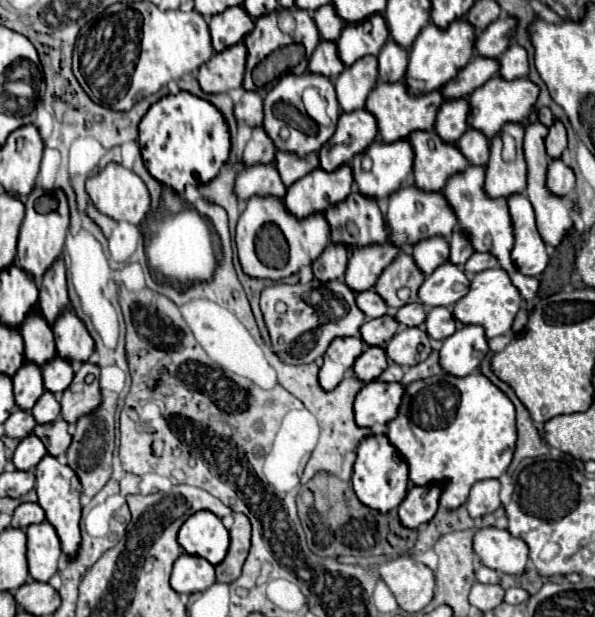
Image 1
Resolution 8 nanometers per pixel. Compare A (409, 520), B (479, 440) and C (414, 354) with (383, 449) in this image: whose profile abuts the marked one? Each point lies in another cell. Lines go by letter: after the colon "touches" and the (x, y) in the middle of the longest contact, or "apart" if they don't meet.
A: touches (404, 497)
B: touches (400, 455)
C: apart

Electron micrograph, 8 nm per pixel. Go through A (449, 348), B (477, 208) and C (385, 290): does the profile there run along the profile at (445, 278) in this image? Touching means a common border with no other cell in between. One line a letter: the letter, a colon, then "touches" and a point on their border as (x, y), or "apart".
A: apart
B: apart
C: touches (418, 289)

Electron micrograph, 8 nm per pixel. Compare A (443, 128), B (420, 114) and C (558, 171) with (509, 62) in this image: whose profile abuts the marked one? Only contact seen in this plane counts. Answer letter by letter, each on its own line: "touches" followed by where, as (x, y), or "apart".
A: apart
B: apart
C: apart

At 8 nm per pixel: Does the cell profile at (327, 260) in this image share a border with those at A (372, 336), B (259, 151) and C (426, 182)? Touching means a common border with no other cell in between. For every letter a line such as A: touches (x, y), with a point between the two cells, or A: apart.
A: apart
B: apart
C: apart

